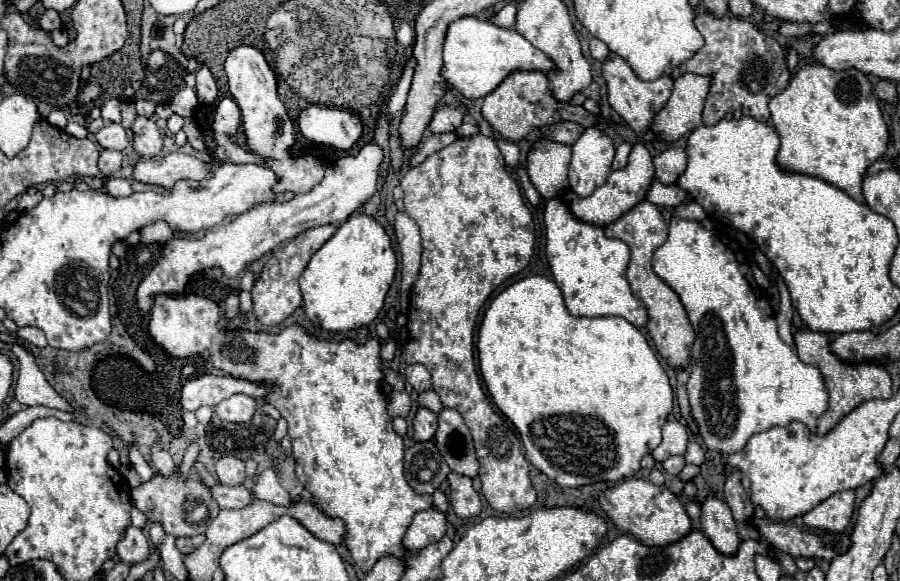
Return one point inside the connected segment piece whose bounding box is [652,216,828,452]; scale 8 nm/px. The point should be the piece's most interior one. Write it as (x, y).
(743, 380)

